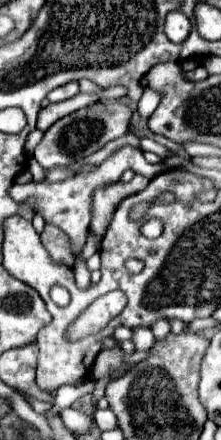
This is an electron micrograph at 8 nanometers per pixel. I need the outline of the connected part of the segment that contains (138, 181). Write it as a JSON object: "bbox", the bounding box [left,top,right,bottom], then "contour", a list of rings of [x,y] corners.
{"bbox":[91,176,149,252],"contour":[[[135,176],[131,180],[131,184],[111,184],[107,188],[101,188],[93,194],[93,222],[91,222],[91,232],[97,238],[97,252],[101,246],[101,240],[105,236],[105,230],[109,228],[111,220],[113,220],[113,212],[119,206],[119,202],[131,194],[137,194],[141,190],[145,190],[145,186],[149,184],[149,180],[145,176]]]}

